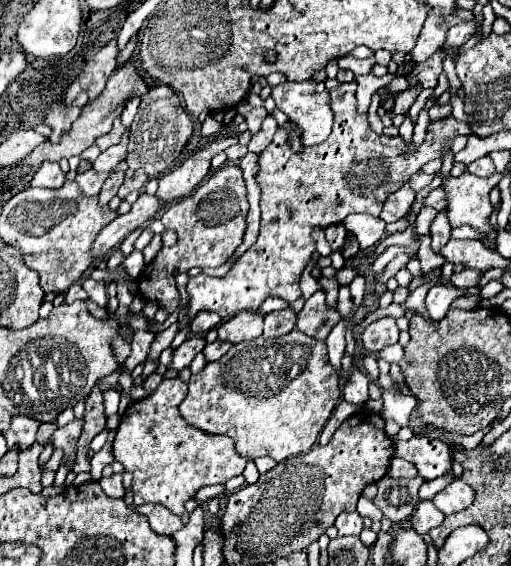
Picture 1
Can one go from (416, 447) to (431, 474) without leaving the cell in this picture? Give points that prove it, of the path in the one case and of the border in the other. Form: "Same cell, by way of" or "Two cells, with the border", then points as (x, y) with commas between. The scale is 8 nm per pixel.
Same cell, by way of (426, 470)

